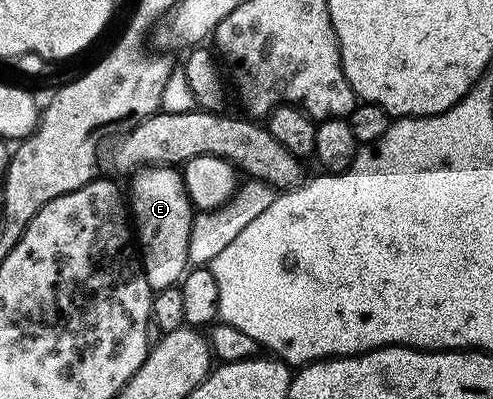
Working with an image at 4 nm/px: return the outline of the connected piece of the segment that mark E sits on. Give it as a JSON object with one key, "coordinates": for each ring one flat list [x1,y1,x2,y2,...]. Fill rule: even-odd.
{"coordinates":[[146,166,132,177,133,193,128,193,127,200,131,205,131,220,135,225,135,240,139,245,139,259,145,270,147,282,154,292,164,288,180,285,182,276,190,267,188,256,188,238,191,236,192,222,195,215,193,204,185,192,185,181,182,173,173,166]]}

